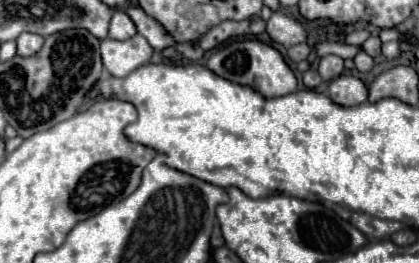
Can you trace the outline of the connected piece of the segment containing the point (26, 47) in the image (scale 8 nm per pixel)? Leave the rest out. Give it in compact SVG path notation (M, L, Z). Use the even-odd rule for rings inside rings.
M22 33L22 35L16 39L18 55L30 57L30 55L38 53L38 49L42 47L42 41L44 41L42 35L36 35L36 33Z

